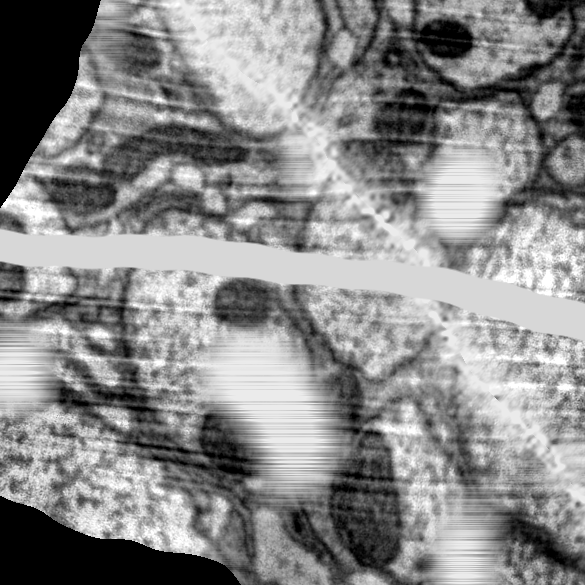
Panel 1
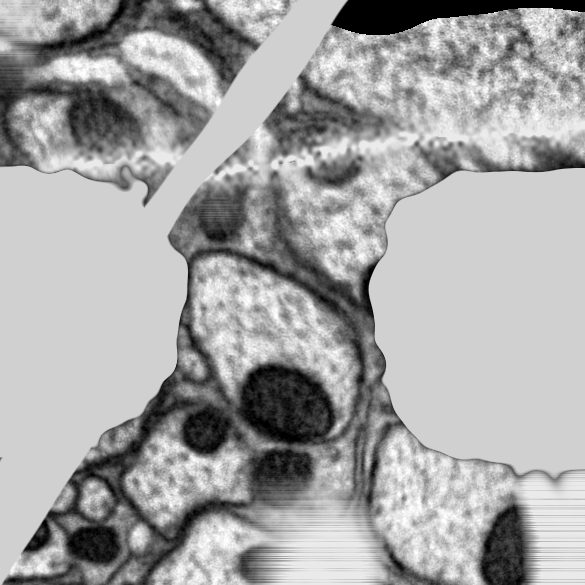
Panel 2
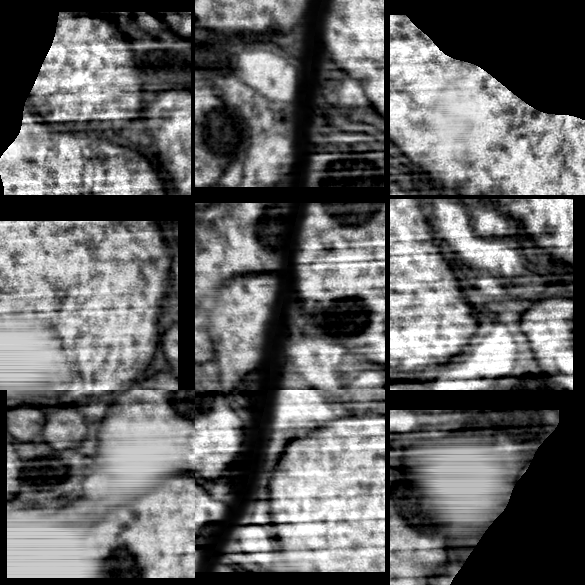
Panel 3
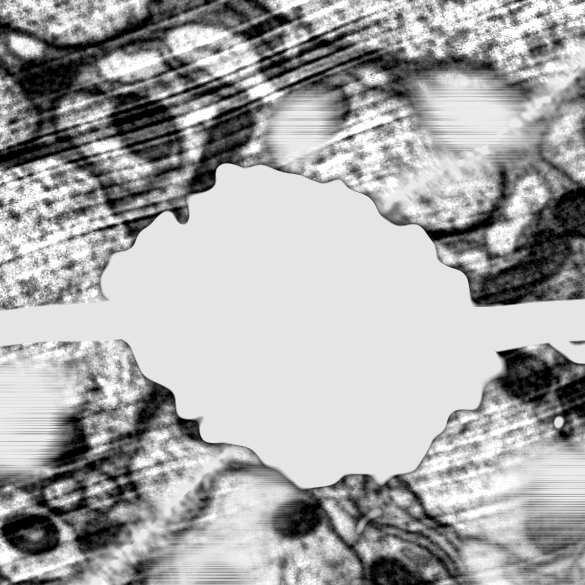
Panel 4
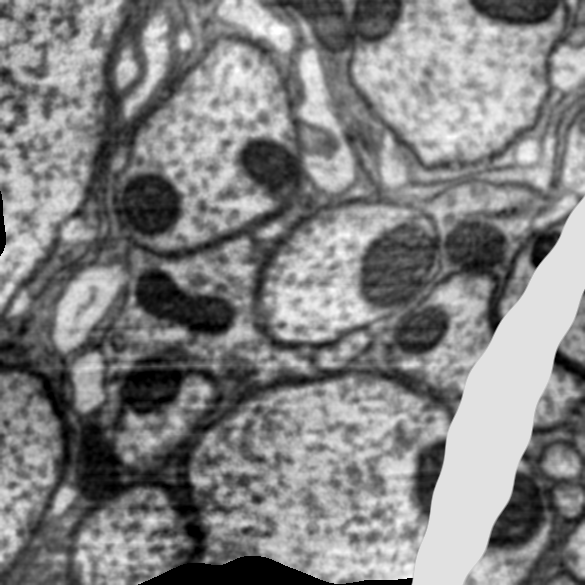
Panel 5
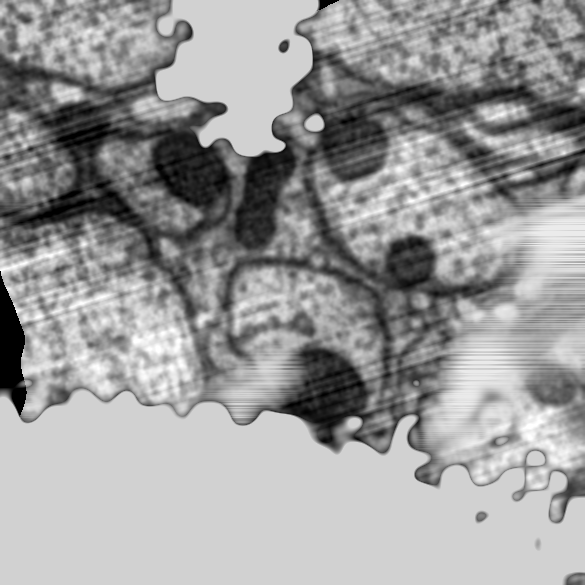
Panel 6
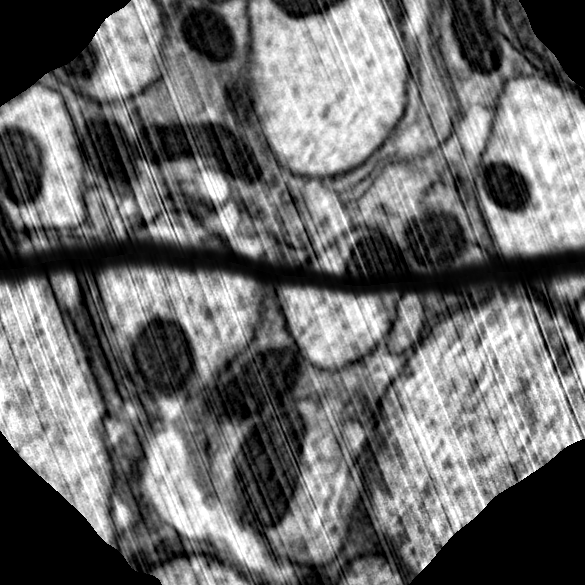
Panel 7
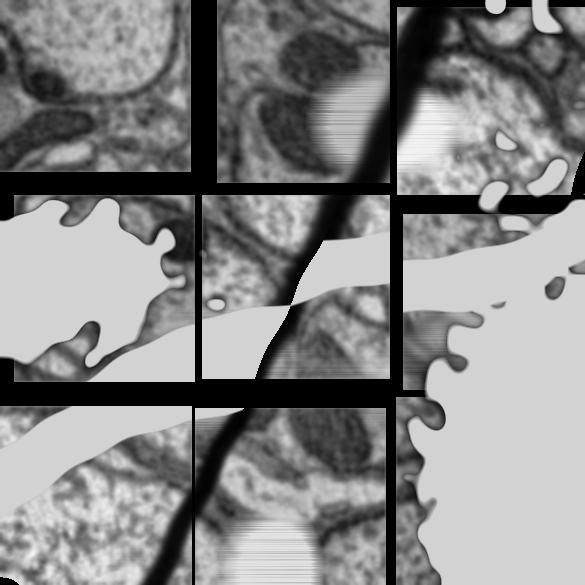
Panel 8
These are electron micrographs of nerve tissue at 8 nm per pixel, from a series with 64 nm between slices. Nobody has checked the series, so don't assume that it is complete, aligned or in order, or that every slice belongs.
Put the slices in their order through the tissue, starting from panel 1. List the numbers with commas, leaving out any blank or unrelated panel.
1, 7, 8, 2, 6, 4, 5, 3

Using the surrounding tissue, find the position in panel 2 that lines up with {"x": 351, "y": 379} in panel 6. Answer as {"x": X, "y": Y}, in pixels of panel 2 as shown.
{"x": 322, "y": 402}

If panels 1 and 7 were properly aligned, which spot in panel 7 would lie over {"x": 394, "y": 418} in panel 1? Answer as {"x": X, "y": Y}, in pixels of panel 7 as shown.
{"x": 320, "y": 405}

